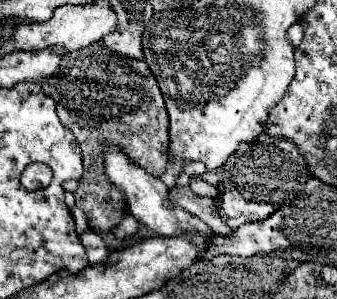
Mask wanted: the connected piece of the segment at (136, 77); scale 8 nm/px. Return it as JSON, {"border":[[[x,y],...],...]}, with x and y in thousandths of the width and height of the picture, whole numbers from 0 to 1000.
{"border":[[[291,137],[237,171],[190,177],[160,251],[119,284],[131,311],[166,338],[178,405],[196,431],[220,438],[243,492],[249,585],[220,639],[226,686],[249,706],[267,766],[326,773],[374,719],[374,666],[362,632],[315,585],[309,498],[320,485],[350,492],[457,592],[475,592],[493,565],[487,498],[499,498],[499,378],[469,278],[433,204],[362,191]]]}

